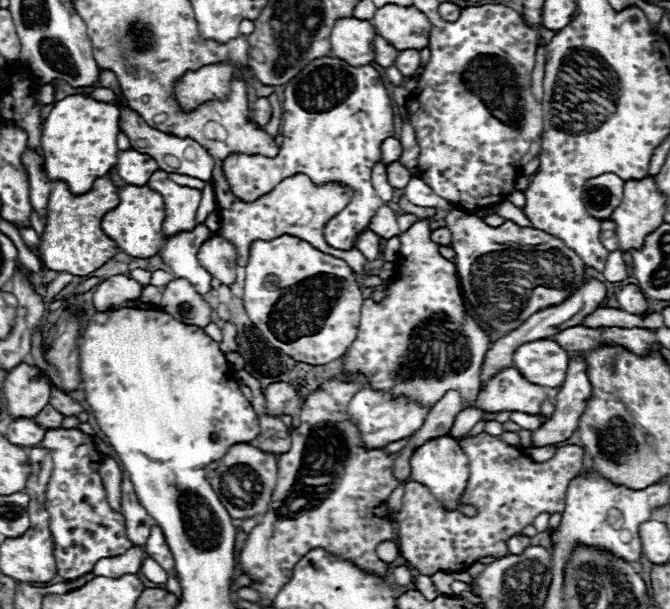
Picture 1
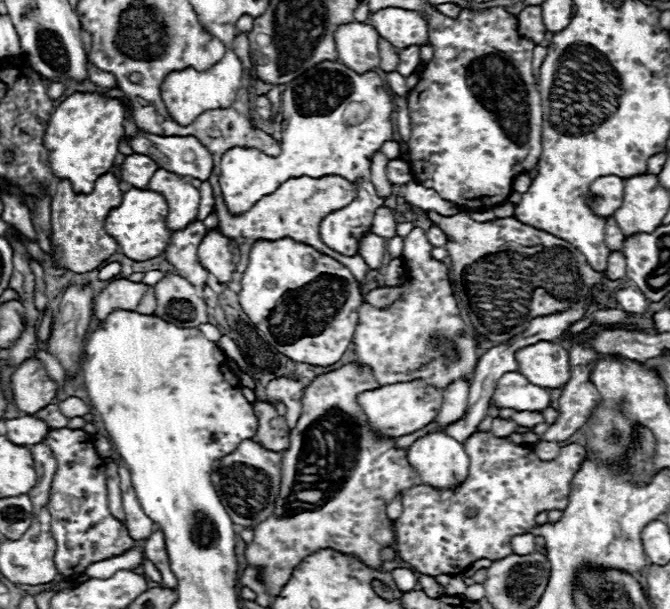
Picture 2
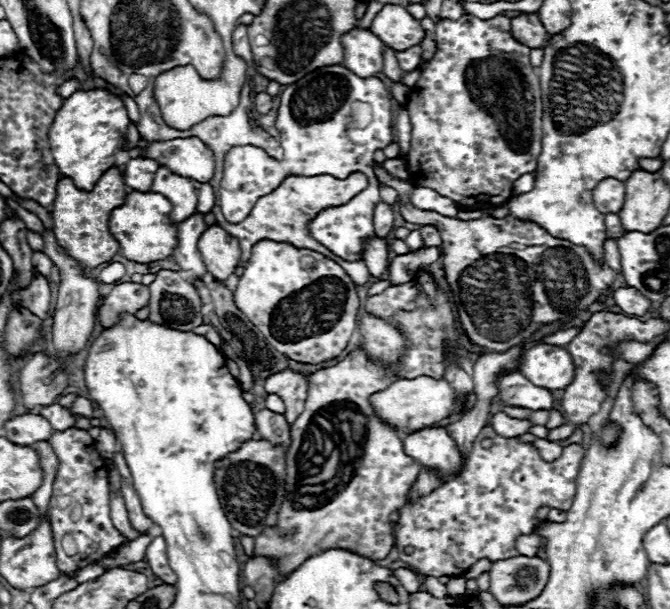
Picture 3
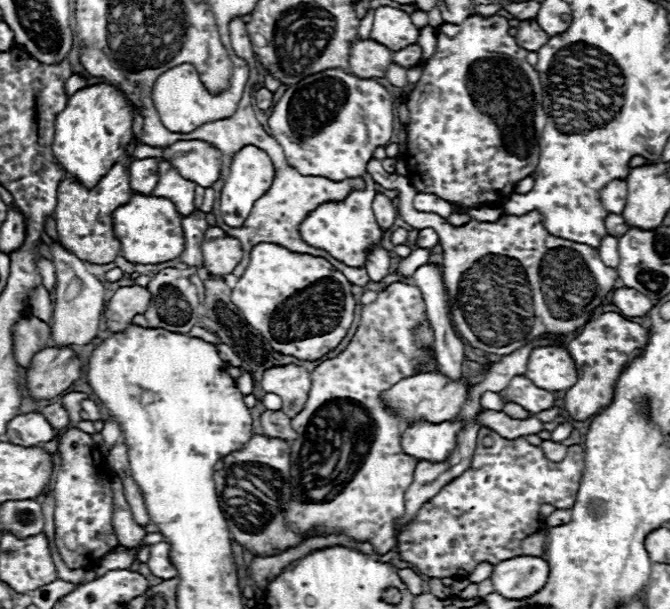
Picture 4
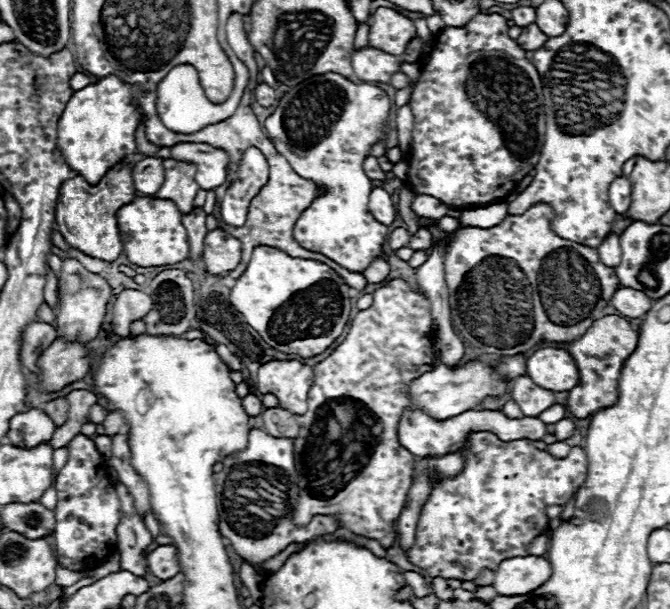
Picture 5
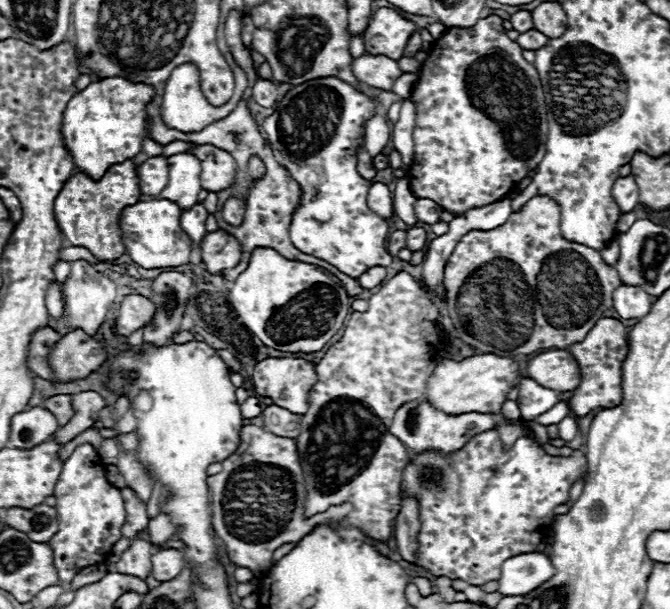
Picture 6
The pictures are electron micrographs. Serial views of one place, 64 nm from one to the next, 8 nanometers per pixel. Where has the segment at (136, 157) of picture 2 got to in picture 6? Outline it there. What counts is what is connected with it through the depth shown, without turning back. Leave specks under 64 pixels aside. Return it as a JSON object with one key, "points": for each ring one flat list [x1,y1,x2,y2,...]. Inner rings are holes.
{"points":[[152,156,140,168,140,188,146,196,158,196,168,184,168,158]]}

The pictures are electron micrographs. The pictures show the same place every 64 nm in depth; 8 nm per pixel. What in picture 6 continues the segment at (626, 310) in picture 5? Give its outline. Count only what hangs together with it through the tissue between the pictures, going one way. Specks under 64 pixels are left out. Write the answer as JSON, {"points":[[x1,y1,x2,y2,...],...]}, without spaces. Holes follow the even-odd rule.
{"points":[[620,286,614,292,614,308,622,318,642,318,650,312,652,296,640,286]]}

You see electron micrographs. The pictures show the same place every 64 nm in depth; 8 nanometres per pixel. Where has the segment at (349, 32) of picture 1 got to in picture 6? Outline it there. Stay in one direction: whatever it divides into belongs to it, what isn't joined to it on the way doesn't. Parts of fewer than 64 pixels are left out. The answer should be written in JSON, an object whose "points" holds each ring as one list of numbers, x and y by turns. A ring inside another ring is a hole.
{"points":[[368,54,354,60,352,70,360,82,372,88,380,88,380,90,392,90,394,80,404,74,398,68,396,60,386,58,386,56,368,56]]}

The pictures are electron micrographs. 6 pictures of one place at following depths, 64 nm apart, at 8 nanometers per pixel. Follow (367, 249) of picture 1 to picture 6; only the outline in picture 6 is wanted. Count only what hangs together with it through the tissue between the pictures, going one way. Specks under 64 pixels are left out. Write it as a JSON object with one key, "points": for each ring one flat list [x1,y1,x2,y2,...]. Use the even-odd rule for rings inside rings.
{"points":[[370,268,368,272,364,272,360,278,358,278,358,284,366,290,378,286,382,280,386,278,386,268]]}

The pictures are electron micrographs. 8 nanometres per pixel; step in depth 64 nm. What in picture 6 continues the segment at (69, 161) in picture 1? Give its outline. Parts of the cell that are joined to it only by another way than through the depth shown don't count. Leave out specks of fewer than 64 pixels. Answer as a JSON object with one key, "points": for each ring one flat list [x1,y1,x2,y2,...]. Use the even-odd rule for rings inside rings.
{"points":[[120,76,92,82,90,86,80,90,78,94,74,94,72,100,68,102,68,106,64,110,64,118,62,118,62,136,64,136,64,142,74,158,74,164,82,172,86,172,90,178,100,180,112,164,120,164,120,162,136,156,142,150,142,140,146,138,146,126,148,126,146,106,154,100,154,96,156,96,154,86,130,82]]}

